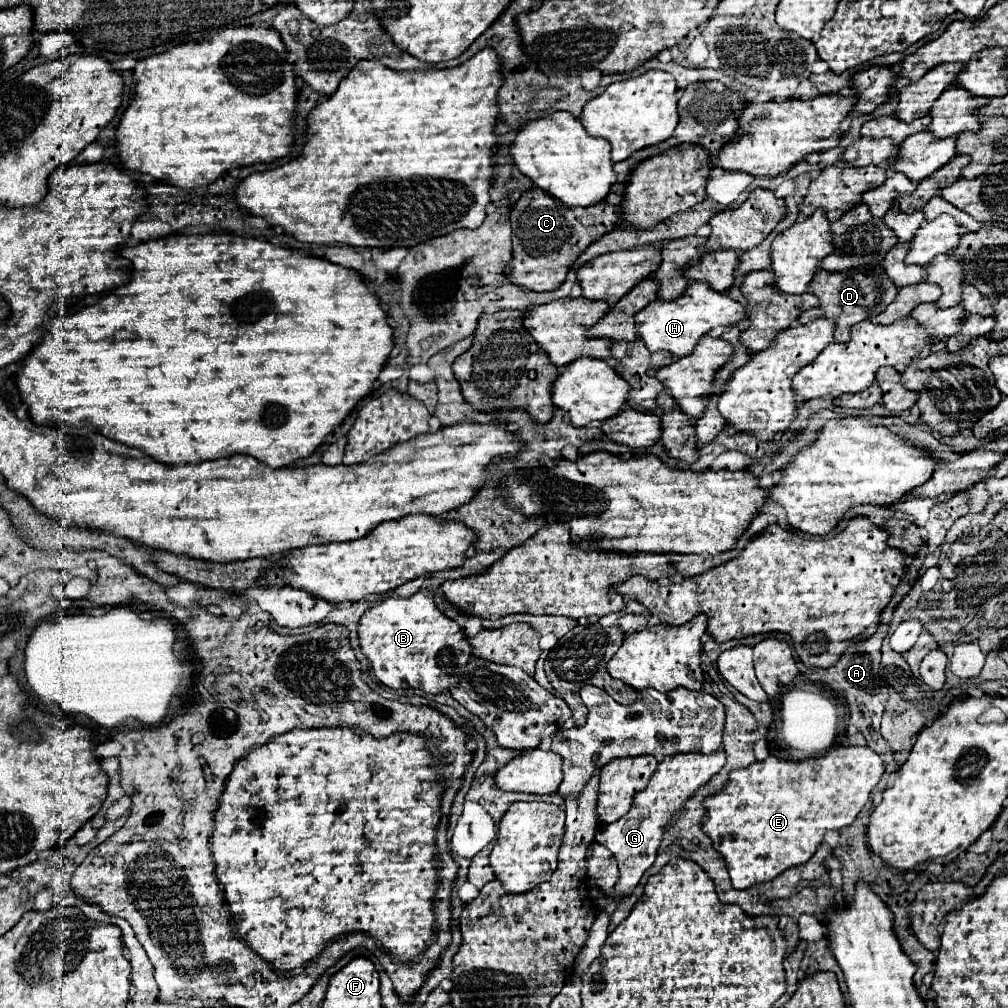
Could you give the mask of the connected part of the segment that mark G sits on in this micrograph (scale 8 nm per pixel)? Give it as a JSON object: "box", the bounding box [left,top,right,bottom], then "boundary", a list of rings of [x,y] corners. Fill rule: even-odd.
{"box":[596,748,726,898],"boundary":[[[722,748],[716,754],[688,752],[678,756],[666,756],[666,760],[662,760],[654,770],[648,786],[634,796],[630,812],[622,816],[618,822],[602,826],[596,832],[596,842],[606,846],[618,862],[620,880],[616,884],[616,892],[620,894],[620,898],[630,894],[638,886],[642,874],[654,864],[664,828],[678,818],[678,810],[684,806],[684,802],[700,786],[704,786],[724,766],[724,762],[726,762],[726,754]]]}

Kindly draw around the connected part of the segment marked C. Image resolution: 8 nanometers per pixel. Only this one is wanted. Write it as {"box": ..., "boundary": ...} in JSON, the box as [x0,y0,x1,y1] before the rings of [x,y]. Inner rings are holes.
{"box":[508,138,678,292],"boundary":[[[678,138],[676,142],[670,140],[670,142],[662,142],[658,144],[656,148],[644,148],[644,150],[638,150],[630,160],[624,160],[624,162],[618,162],[614,164],[614,170],[618,174],[618,182],[612,186],[608,198],[596,206],[588,206],[588,208],[570,208],[566,204],[562,204],[560,200],[556,200],[554,196],[550,194],[544,194],[544,190],[540,188],[534,188],[532,192],[528,192],[528,196],[520,198],[514,206],[514,212],[512,212],[512,230],[514,230],[514,238],[512,238],[512,244],[514,244],[514,258],[512,262],[508,264],[508,268],[512,270],[508,274],[508,278],[522,286],[522,288],[528,288],[528,290],[534,290],[534,292],[548,292],[548,290],[556,290],[564,280],[566,280],[566,274],[568,270],[572,268],[572,264],[576,262],[576,258],[592,244],[596,242],[598,238],[602,238],[604,234],[612,232],[618,224],[620,214],[622,212],[614,212],[614,208],[620,206],[622,202],[622,192],[626,188],[626,182],[630,180],[630,174],[634,172],[636,164],[640,164],[642,160],[654,156],[654,154],[660,154],[672,146],[678,146]],[[526,244],[536,244],[540,246],[542,254],[540,256],[532,256],[526,248]]]}

